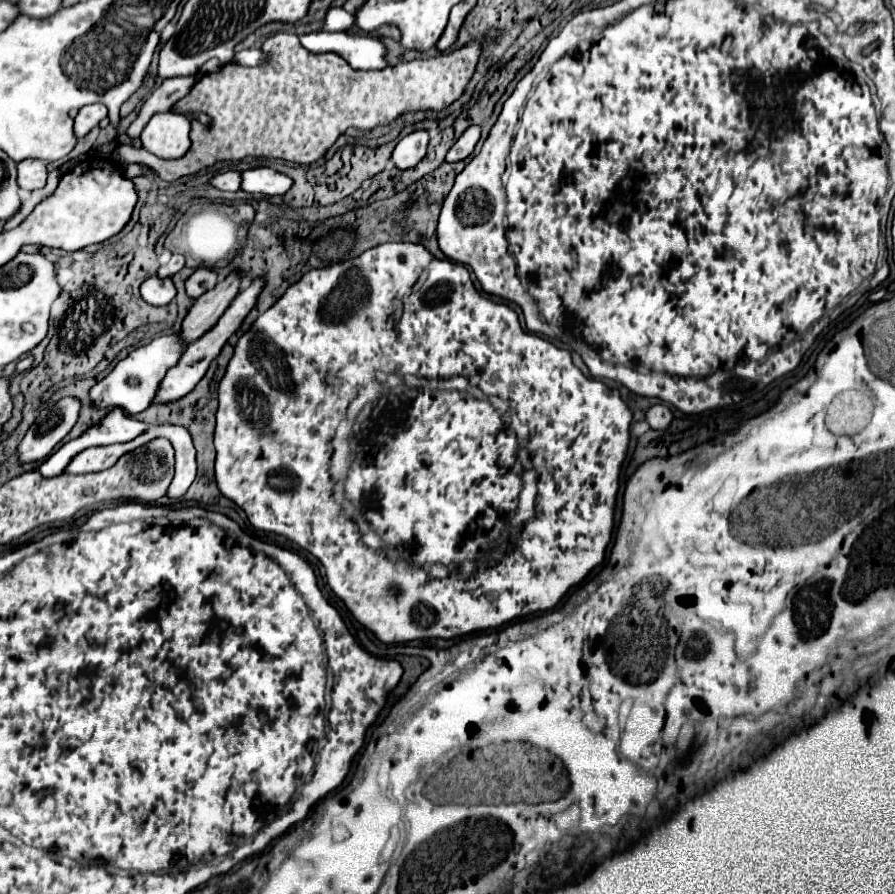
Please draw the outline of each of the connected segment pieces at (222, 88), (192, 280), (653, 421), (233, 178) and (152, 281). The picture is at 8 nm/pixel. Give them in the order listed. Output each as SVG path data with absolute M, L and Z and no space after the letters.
M489 30L485 40L475 40L435 58L413 60L383 70L355 70L335 52L313 54L301 46L297 34L281 32L263 42L263 64L239 66L229 62L221 72L201 76L191 92L173 104L171 112L203 112L211 118L209 126L193 122L191 148L185 156L163 160L133 144L123 144L117 150L117 160L121 164L143 162L167 182L195 174L219 160L243 160L245 156L311 164L347 128L371 130L407 110L443 110L455 102L473 76L481 46L493 44L499 34L501 30Z
M197 268L185 282L187 294L191 298L199 298L201 294L205 294L207 290L211 290L217 284L217 272L209 270L209 268Z
M657 404L657 406L651 406L647 412L645 412L645 420L651 428L655 430L665 430L669 426L669 422L673 420L673 414L667 406L663 404Z
M227 170L227 172L221 172L217 176L213 176L209 180L211 186L219 188L219 190L229 190L229 192L235 192L239 190L239 172L235 170Z
M151 276L141 284L141 296L153 306L165 306L175 298L175 286L171 278Z

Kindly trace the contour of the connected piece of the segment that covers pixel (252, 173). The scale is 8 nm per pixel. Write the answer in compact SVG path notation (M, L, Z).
M259 166L241 172L241 190L249 194L267 194L267 196L283 196L291 188L293 180L273 168Z

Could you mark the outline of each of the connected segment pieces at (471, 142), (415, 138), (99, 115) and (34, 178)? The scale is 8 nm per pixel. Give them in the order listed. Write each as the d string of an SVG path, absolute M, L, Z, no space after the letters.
M469 126L463 134L461 134L461 138L455 142L455 146L451 146L451 150L447 152L447 162L459 162L459 160L465 160L471 152L473 152L473 148L475 148L475 144L477 144L477 140L479 140L479 136L481 136L481 126Z
M415 130L415 132L407 134L405 138L401 138L401 142L393 150L395 166L401 170L415 166L425 156L427 144L429 144L429 132L427 130Z
M103 104L83 106L75 116L75 126L73 126L75 138L83 138L91 128L95 128L105 118L105 114L107 114L107 108Z
M23 160L17 164L17 184L23 188L23 190L37 190L37 188L43 188L45 182L47 182L47 166L43 160Z

